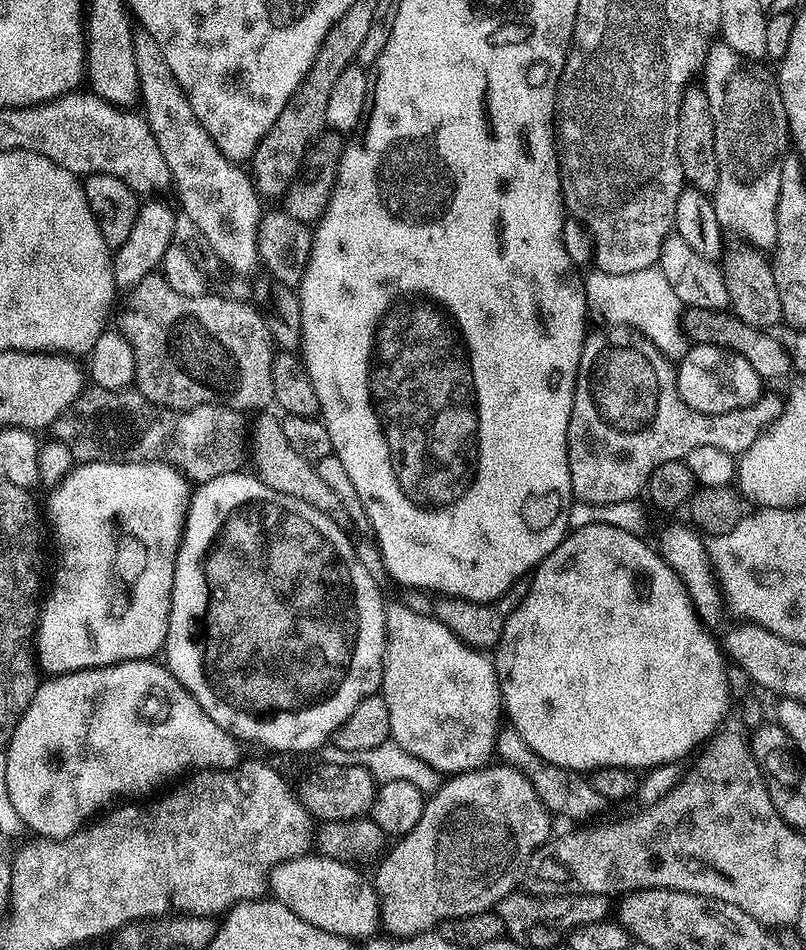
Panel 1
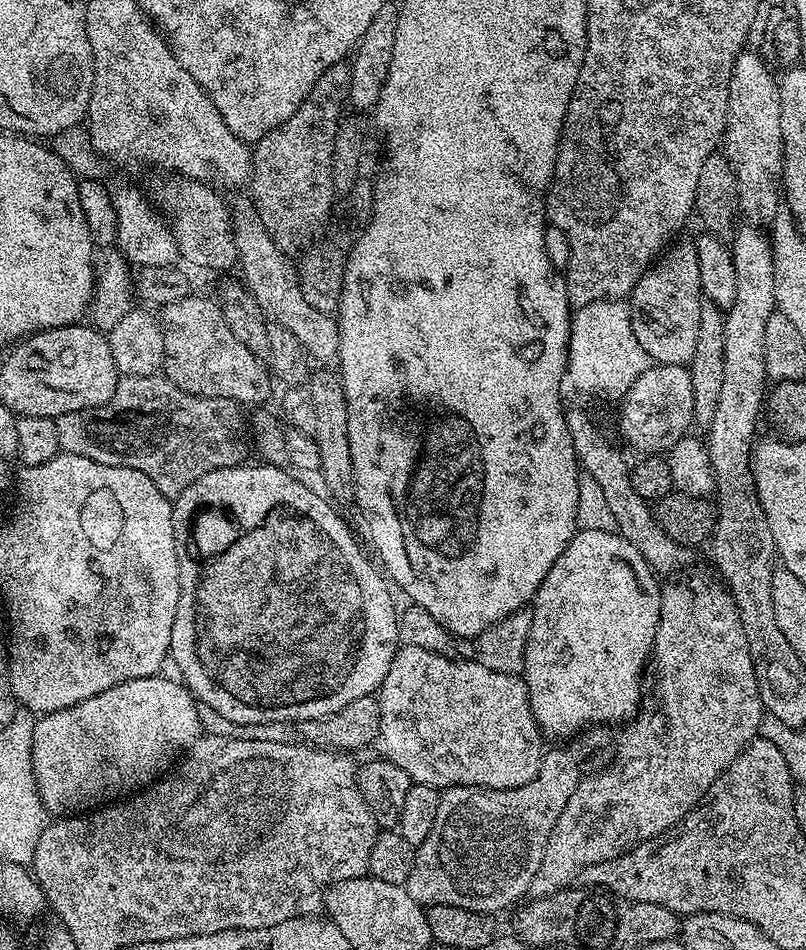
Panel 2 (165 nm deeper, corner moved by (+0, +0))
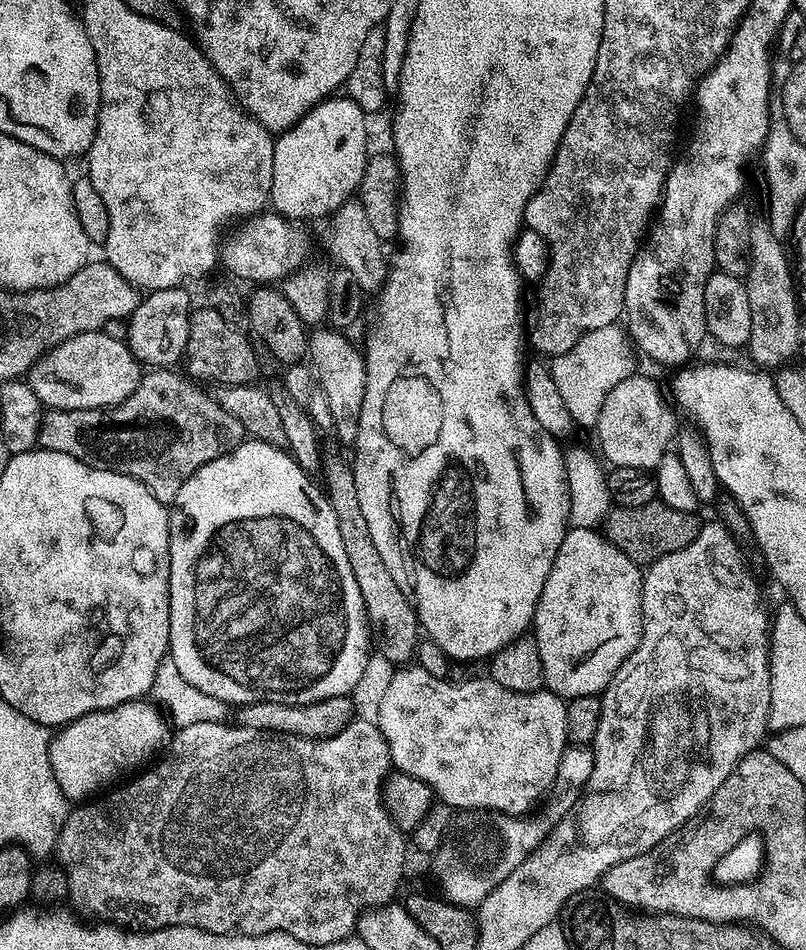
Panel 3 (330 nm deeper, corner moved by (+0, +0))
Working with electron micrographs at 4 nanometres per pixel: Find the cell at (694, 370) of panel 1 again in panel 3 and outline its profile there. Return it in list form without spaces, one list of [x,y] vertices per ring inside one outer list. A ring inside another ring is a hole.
[[[640,374],[626,377],[624,381],[618,383],[618,386],[614,386],[610,390],[610,394],[606,395],[601,414],[599,414],[597,424],[594,427],[594,434],[596,434],[597,442],[600,443],[600,448],[598,447],[599,455],[612,468],[646,468],[654,470],[658,466],[658,462],[662,462],[662,458],[669,455],[674,444],[674,437],[678,432],[678,427],[676,428],[677,413],[670,407],[666,396],[665,400],[663,394],[660,393],[659,386],[650,377],[640,376]]]

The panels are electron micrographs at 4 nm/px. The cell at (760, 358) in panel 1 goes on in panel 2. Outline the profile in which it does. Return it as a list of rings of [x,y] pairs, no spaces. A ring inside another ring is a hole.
[[[695,243],[680,244],[676,249],[665,251],[649,267],[648,271],[640,276],[640,281],[634,285],[630,293],[630,319],[633,326],[633,338],[636,347],[642,353],[648,352],[649,361],[656,364],[682,364],[689,365],[694,358],[694,345],[698,343],[698,318],[700,317],[700,305],[702,293],[699,287],[698,258],[696,257]]]

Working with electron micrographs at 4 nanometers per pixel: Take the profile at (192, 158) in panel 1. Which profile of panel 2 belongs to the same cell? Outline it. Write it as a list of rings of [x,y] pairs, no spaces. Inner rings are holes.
[[[244,198],[234,204],[234,212],[244,220],[236,220],[234,224],[234,239],[236,242],[236,258],[238,269],[244,275],[242,284],[251,293],[258,306],[264,311],[265,317],[273,324],[280,324],[308,352],[317,365],[328,366],[340,355],[340,326],[329,313],[314,310],[310,302],[302,295],[300,280],[296,277],[297,265],[288,261],[289,253],[276,245],[274,238],[262,226],[259,218],[253,218],[254,205],[251,199]]]

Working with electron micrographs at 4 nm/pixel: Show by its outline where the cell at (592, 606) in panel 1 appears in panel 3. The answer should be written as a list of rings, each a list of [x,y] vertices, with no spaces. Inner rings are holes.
[[[569,527],[558,554],[554,554],[550,578],[542,586],[542,598],[538,598],[532,619],[547,691],[565,701],[603,693],[618,666],[640,644],[643,585],[641,565],[626,558],[607,536],[595,528]]]

